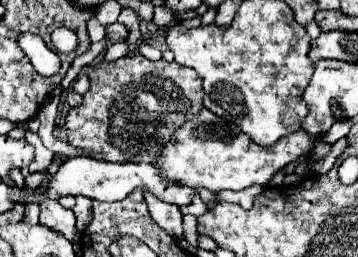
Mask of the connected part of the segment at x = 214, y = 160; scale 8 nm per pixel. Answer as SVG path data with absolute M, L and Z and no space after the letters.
M201 109L197 117L185 121L179 129L173 131L171 139L165 143L153 165L159 169L159 175L165 181L183 187L205 187L213 193L223 189L239 191L255 183L267 185L279 169L309 153L311 147L311 135L299 129L299 133L293 133L291 137L285 137L283 141L277 141L275 145L263 149L261 145L255 145L237 125L225 123L211 111Z

